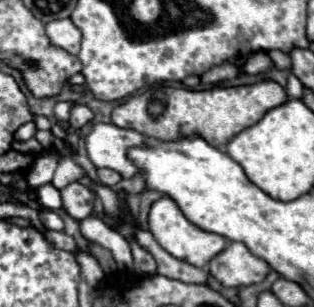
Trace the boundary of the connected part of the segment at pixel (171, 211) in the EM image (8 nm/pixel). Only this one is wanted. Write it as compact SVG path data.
M163 196L157 202L153 202L151 210L149 210L149 232L155 236L155 240L175 258L185 260L197 268L205 268L209 264L211 258L215 258L221 250L225 250L227 240L219 234L211 234L205 232L201 228L197 228L195 224L191 224L183 212L179 210L179 206L173 202L173 198Z

